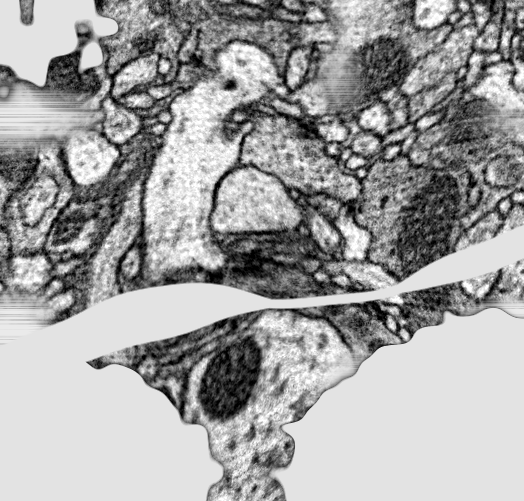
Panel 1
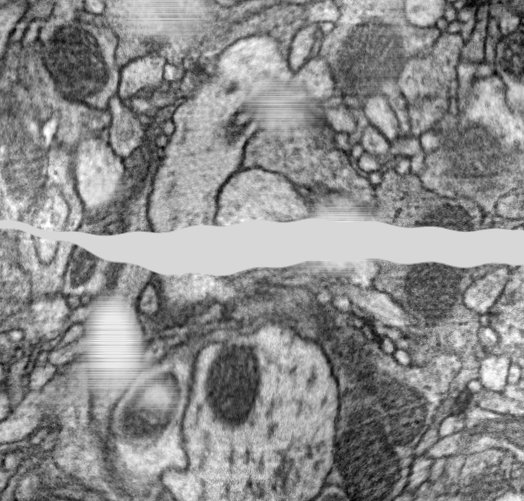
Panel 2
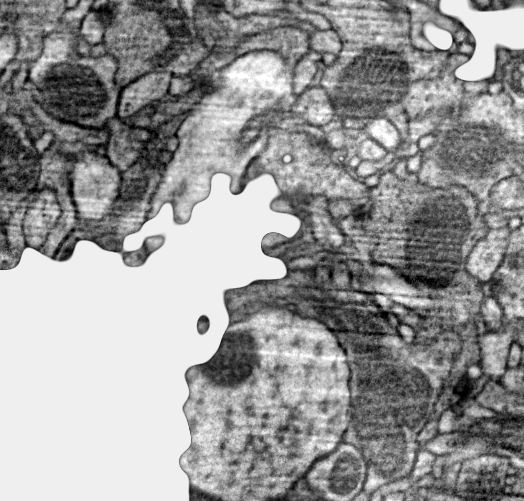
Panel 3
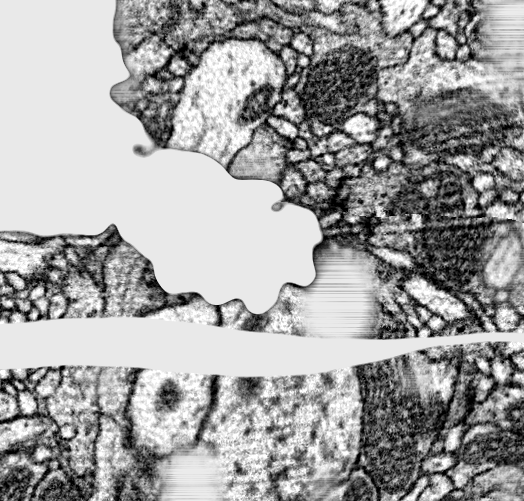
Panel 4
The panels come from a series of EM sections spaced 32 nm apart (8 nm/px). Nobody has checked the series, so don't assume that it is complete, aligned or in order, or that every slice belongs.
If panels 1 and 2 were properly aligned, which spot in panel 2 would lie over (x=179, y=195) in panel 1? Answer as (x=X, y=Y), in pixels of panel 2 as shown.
(x=182, y=204)

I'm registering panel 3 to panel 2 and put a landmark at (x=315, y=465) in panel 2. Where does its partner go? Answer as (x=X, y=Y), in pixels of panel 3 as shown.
(x=330, y=420)

